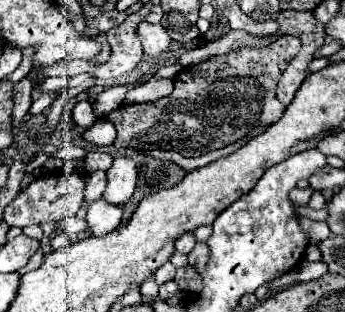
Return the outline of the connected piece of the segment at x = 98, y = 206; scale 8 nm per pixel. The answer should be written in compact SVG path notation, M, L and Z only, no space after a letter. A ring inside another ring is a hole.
M94 200L86 206L86 222L94 236L104 236L112 230L116 230L122 222L122 208L110 206L106 200Z

